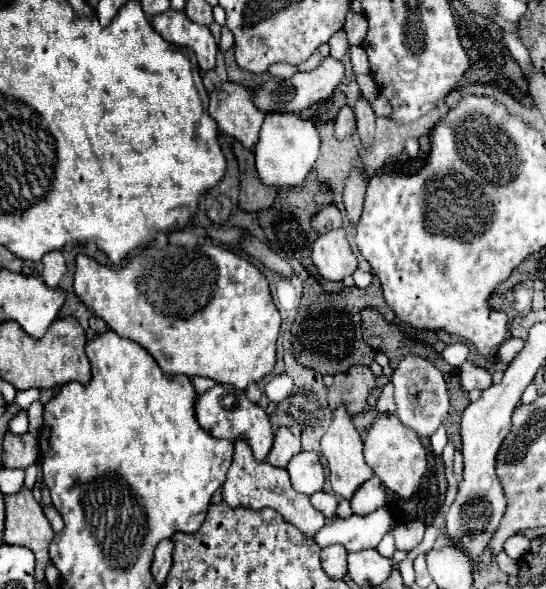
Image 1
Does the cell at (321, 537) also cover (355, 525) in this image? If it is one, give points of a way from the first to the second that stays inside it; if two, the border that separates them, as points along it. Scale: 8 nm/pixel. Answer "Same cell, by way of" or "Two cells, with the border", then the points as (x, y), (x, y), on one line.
Same cell, by way of (338, 532)

